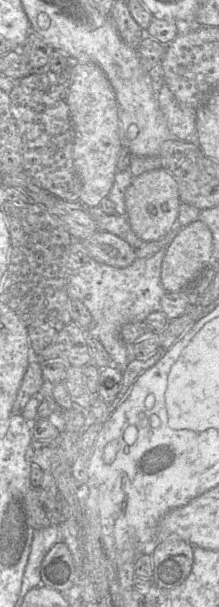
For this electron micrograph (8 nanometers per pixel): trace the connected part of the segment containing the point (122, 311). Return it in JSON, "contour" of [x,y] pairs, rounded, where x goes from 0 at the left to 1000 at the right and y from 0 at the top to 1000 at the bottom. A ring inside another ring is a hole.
{"contour":[[[804,366],[781,381],[749,390],[749,407],[671,425],[621,425],[566,442],[530,442],[411,430],[342,448],[315,448],[306,460],[311,488],[374,498],[411,514],[420,537],[393,542],[397,550],[443,557],[493,580],[507,598],[562,608],[594,593],[594,572],[548,554],[562,535],[594,530],[653,530],[667,522],[735,511],[735,493],[758,483],[735,468],[735,438],[767,404],[831,377]]]}

